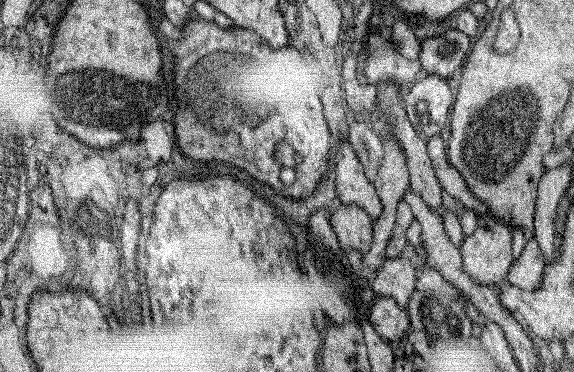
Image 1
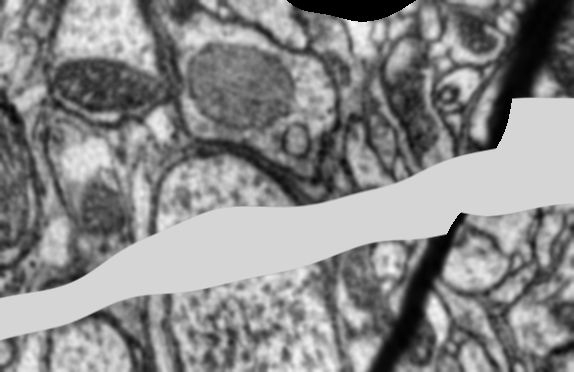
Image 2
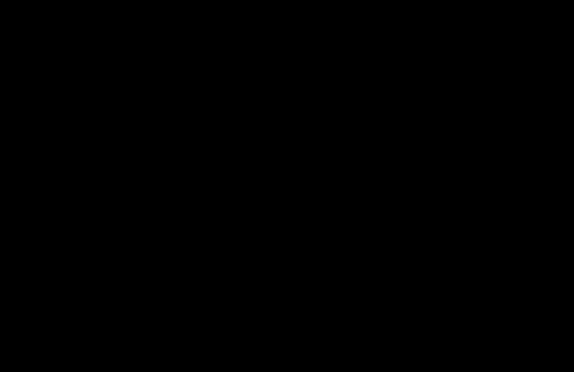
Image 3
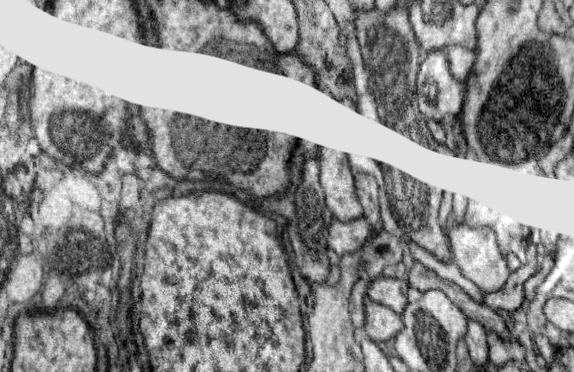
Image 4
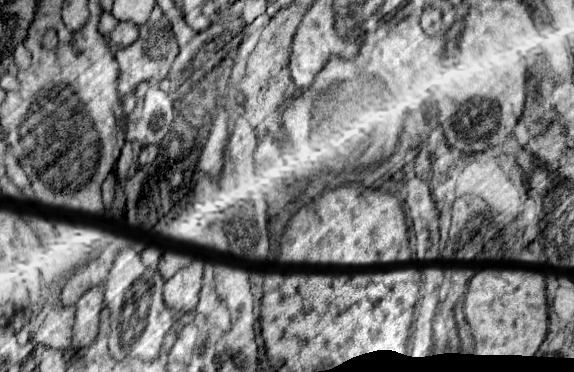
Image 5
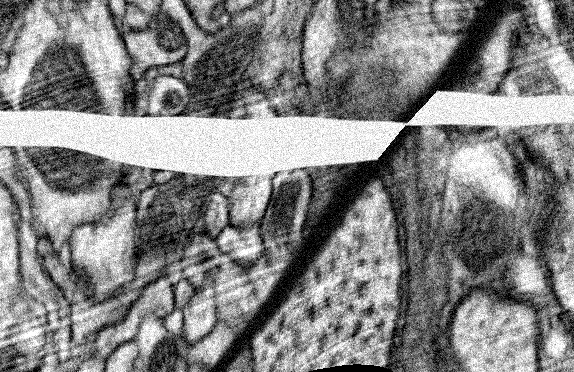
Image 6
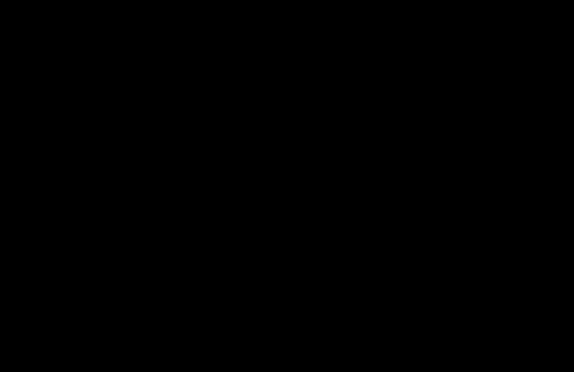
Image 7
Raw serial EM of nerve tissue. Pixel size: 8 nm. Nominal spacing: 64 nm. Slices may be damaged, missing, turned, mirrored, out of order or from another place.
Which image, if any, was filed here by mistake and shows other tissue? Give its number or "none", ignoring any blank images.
none

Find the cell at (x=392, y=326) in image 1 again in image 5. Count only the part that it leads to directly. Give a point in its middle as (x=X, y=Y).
(x=182, y=293)

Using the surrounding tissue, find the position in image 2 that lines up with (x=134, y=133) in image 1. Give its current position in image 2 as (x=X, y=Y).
(x=138, y=116)

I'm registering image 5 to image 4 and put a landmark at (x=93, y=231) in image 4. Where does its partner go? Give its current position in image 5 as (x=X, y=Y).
(x=461, y=222)

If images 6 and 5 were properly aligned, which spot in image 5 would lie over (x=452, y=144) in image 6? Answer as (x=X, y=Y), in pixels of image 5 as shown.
(x=464, y=162)

